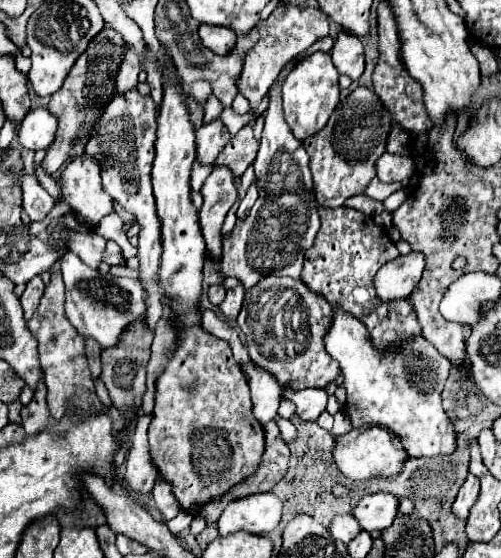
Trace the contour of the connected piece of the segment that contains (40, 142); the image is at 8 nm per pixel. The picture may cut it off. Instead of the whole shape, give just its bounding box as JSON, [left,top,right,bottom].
[17,108,57,150]

